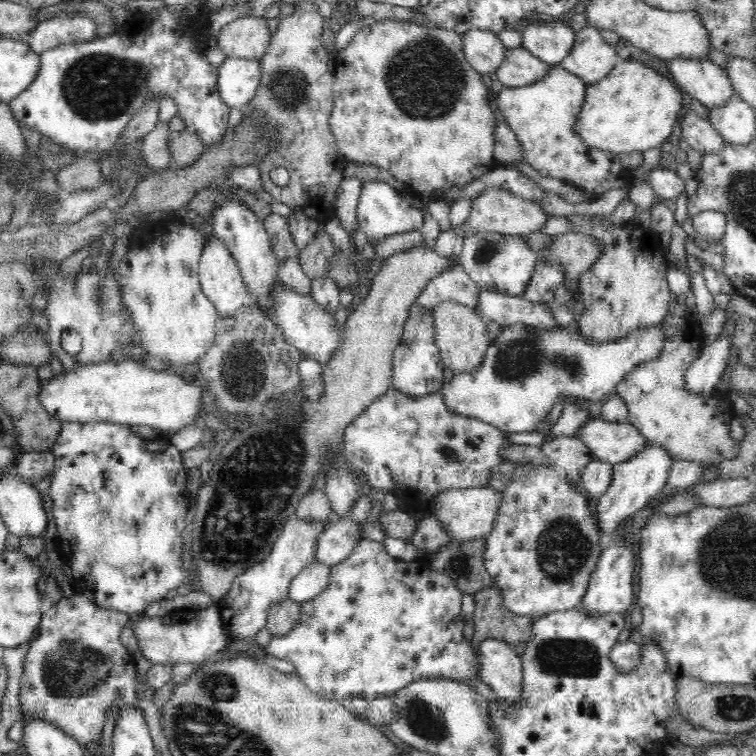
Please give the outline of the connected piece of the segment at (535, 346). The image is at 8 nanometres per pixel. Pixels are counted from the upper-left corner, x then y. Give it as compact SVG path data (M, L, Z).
M660 324L634 331L624 338L606 343L588 342L576 327L542 330L542 334L538 334L529 327L513 325L502 328L496 338L493 338L480 366L476 366L470 372L454 375L449 382L443 383L439 392L442 393L446 408L450 412L477 418L509 433L532 432L558 401L566 401L566 398L580 398L585 401L605 400L614 393L615 386L624 380L634 366L658 358L664 342L666 335L664 327Z

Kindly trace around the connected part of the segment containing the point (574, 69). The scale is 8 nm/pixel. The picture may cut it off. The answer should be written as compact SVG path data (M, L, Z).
M587 25L577 32L575 46L560 66L590 84L605 78L619 61L616 48L605 42L596 27Z

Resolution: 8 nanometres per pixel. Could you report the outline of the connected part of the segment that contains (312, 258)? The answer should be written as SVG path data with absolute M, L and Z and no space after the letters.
M326 231L317 232L298 256L306 276L310 280L328 276L329 262L336 250Z

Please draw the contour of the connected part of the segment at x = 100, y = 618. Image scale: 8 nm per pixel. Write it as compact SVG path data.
M77 592L43 612L38 636L29 644L24 662L19 694L22 712L28 718L36 718L61 728L73 736L83 749L96 752L100 748L98 740L101 739L108 712L116 715L126 704L138 707L138 700L151 700L156 696L155 689L147 679L140 681L136 677L134 656L120 641L120 632L129 618L130 614L125 612L94 605L90 599Z

